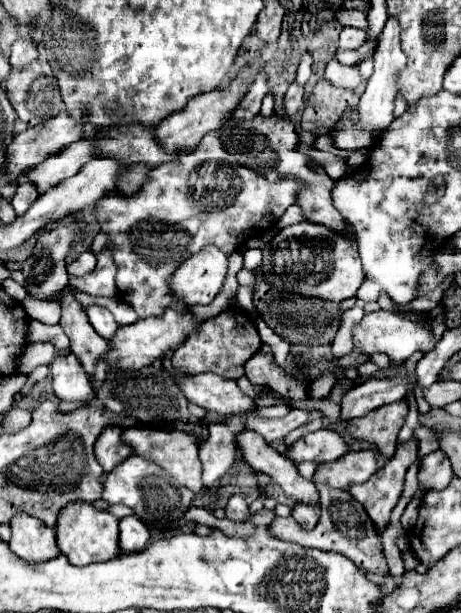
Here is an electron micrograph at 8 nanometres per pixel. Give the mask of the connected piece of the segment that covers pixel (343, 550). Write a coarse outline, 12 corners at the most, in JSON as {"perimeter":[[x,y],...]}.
{"perimeter":[[321,488],[321,518],[301,530],[290,515],[271,532],[339,552],[361,570],[387,574],[381,534],[343,490]]}

